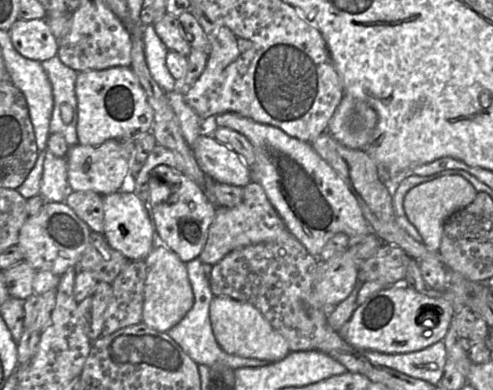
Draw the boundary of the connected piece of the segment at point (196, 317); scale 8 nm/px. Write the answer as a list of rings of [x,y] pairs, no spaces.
[[[198,257],[185,264],[194,294],[194,303],[183,319],[166,333],[196,364],[204,364],[209,368],[214,365],[223,365],[231,369],[237,369],[239,367],[256,367],[269,364],[269,362],[259,359],[231,355],[222,350],[214,337],[209,318],[209,306],[214,297],[210,289],[210,279],[208,279],[203,268],[203,263],[198,259]]]

